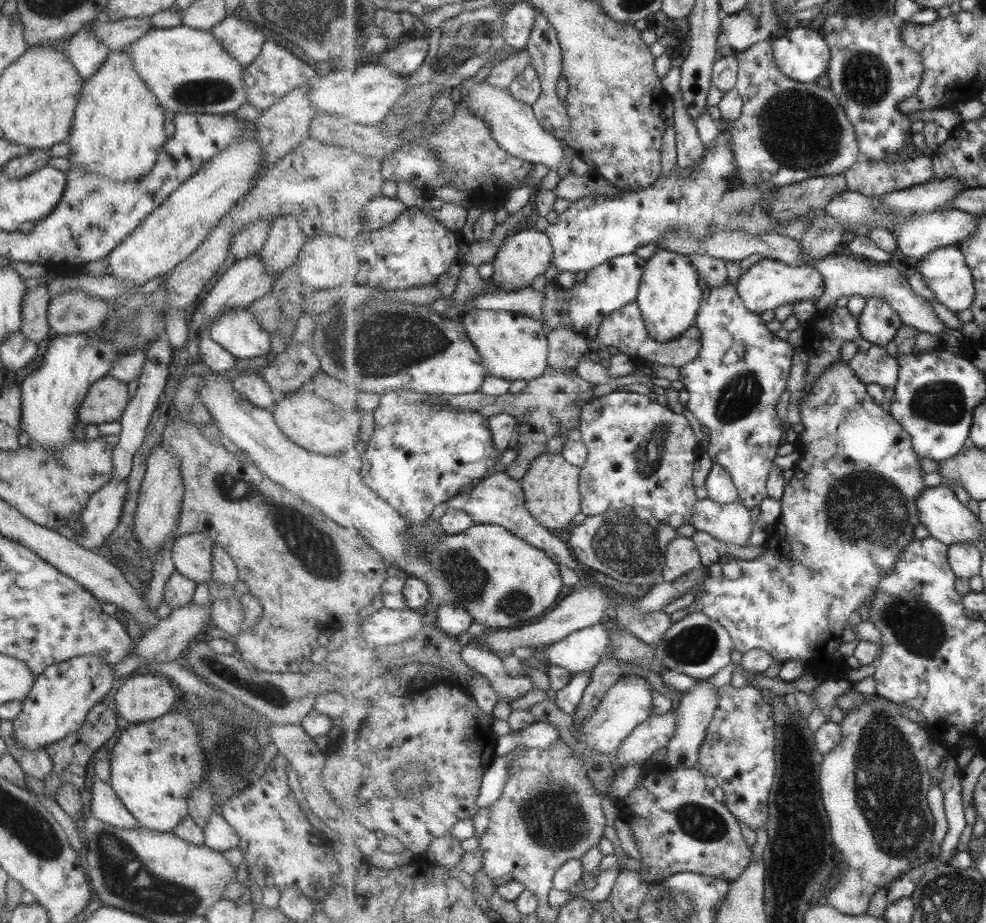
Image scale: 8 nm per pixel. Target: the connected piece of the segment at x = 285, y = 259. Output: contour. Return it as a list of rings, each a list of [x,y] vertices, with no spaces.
[[[277,216],[272,219],[267,237],[257,253],[261,254],[269,272],[279,275],[287,266],[297,262],[299,251],[307,240],[296,216]]]

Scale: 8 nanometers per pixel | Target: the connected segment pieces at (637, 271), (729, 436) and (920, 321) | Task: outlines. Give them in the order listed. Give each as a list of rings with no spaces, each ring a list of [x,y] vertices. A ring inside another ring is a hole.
[[[637,254],[619,255],[588,271],[584,280],[575,282],[570,289],[564,289],[554,282],[549,284],[543,305],[548,332],[559,326],[569,326],[590,341],[597,341],[605,317],[637,300],[645,266],[647,260],[639,258]]]
[[[727,280],[721,288],[710,287],[704,290],[704,302],[701,303],[696,325],[701,329],[703,348],[699,356],[685,365],[680,371],[679,380],[689,394],[687,409],[710,433],[707,452],[712,464],[721,464],[733,477],[740,492],[739,502],[753,510],[769,497],[768,480],[773,471],[773,460],[779,454],[779,446],[785,434],[785,424],[777,414],[777,404],[781,394],[787,390],[789,372],[793,366],[795,347],[789,342],[777,338],[760,313],[748,308],[740,297],[736,284]]]
[[[827,256],[823,260],[815,261],[812,264],[813,268],[817,268],[825,278],[825,292],[824,295],[817,301],[819,304],[819,310],[827,308],[829,304],[835,304],[841,296],[863,296],[866,299],[869,296],[881,297],[885,300],[889,300],[889,304],[893,306],[897,312],[900,313],[905,326],[915,327],[920,332],[930,333],[939,337],[941,340],[952,340],[956,337],[945,328],[945,324],[937,318],[935,314],[935,308],[931,306],[929,300],[919,296],[909,280],[908,276],[903,276],[901,270],[893,268],[893,266],[884,264],[865,264],[865,262],[857,262],[851,260],[851,258],[845,258],[845,256]]]

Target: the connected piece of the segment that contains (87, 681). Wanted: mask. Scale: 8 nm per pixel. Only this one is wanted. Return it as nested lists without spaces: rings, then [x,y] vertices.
[[[75,656],[70,660],[47,666],[41,674],[35,676],[31,690],[21,701],[21,712],[12,720],[13,740],[23,750],[37,750],[37,748],[45,748],[46,744],[53,744],[53,742],[65,738],[69,733],[75,732],[81,727],[89,708],[101,701],[115,682],[112,666],[107,665],[102,660],[102,656]]]

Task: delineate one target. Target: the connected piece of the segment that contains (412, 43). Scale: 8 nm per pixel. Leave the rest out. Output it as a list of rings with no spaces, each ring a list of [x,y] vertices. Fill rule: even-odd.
[[[417,35],[388,51],[378,63],[381,66],[389,67],[397,74],[409,76],[425,63],[429,55],[429,49],[427,38]]]

